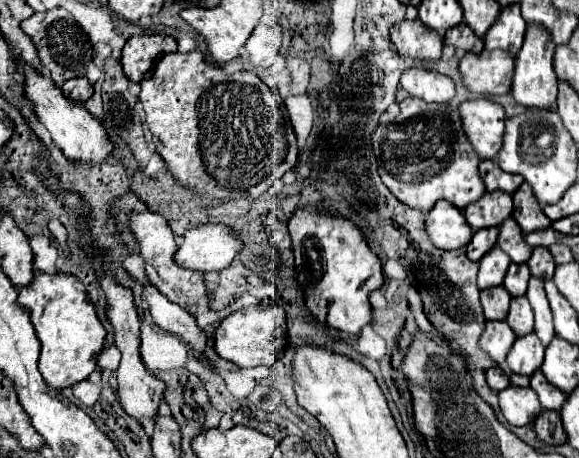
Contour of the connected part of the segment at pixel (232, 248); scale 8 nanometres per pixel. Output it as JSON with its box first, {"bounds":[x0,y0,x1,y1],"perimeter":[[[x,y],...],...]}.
{"bounds":[174,223,242,271],"perimeter":[[[220,223],[198,225],[184,233],[184,243],[178,247],[174,261],[192,271],[222,271],[234,261],[240,249],[242,241],[232,229]]]}

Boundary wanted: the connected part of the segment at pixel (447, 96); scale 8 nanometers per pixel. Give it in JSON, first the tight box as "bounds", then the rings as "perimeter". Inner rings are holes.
{"bounds":[400,67,456,103],"perimeter":[[[416,67],[406,69],[402,73],[400,83],[412,97],[420,97],[428,103],[448,103],[456,93],[450,77],[436,71],[416,69]]]}

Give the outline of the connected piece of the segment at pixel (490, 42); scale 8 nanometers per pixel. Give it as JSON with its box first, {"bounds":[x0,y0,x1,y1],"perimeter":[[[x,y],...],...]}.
{"bounds":[484,5,526,55],"perimeter":[[[508,5],[500,11],[500,17],[494,21],[492,29],[484,35],[486,49],[504,49],[516,55],[522,47],[526,31],[526,21],[520,15],[520,5]]]}

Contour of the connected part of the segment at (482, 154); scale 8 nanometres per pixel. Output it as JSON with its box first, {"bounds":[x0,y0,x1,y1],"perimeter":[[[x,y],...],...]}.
{"bounds":[460,97,504,159],"perimeter":[[[480,97],[460,105],[464,133],[480,159],[494,159],[502,147],[504,135],[504,109],[502,105]]]}

